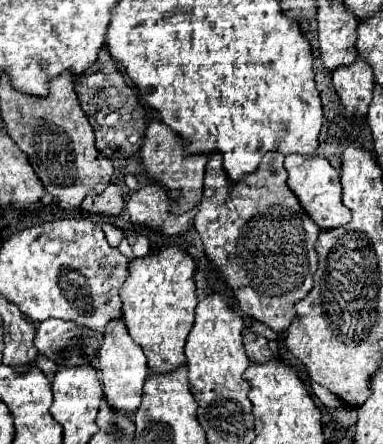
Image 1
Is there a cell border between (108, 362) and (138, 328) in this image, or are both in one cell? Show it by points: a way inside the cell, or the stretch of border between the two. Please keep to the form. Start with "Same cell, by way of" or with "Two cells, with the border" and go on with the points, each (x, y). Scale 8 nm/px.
Two cells, with the border (122, 316), (129, 335), (137, 345), (141, 346), (151, 373)

